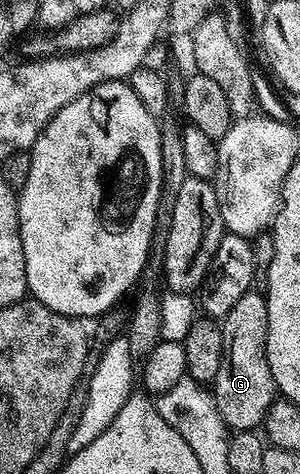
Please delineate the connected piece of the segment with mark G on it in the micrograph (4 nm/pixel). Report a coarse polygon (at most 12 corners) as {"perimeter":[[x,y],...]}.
{"perimeter":[[249,291],[222,319],[216,406],[256,431],[278,390],[266,359],[268,299]]}

